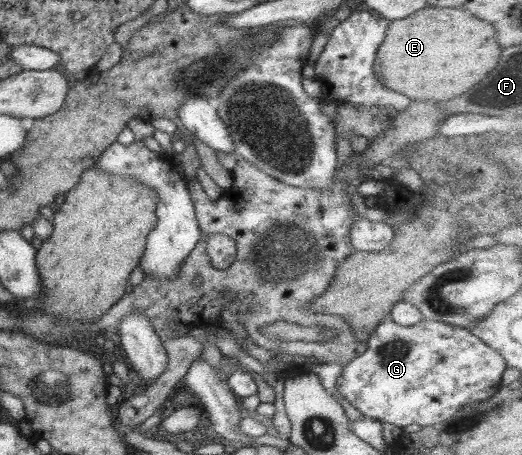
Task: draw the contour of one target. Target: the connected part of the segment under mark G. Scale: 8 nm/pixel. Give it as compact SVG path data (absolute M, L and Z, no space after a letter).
M422 318L413 326L399 326L391 320L379 322L367 336L365 352L343 365L335 387L353 414L389 422L400 429L409 424L428 427L442 423L471 402L489 399L501 387L506 364L503 357L483 344L466 328Z

